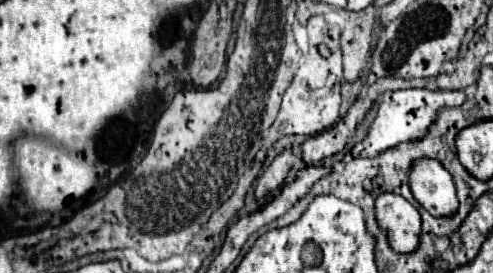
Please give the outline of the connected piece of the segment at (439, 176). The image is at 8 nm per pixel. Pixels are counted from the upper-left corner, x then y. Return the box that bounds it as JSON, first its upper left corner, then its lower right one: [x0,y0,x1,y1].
[409,159,459,217]

